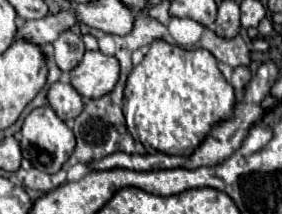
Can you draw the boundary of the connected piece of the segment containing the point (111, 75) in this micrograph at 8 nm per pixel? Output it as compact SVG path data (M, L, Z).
M86 51L78 67L70 71L70 83L84 99L100 99L114 89L118 73L116 57L108 57L100 51Z

